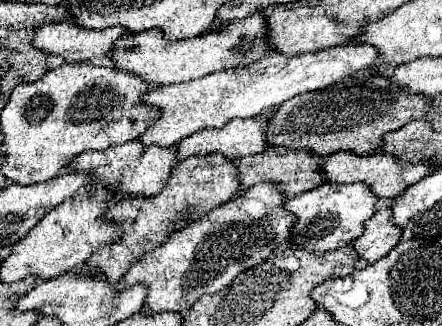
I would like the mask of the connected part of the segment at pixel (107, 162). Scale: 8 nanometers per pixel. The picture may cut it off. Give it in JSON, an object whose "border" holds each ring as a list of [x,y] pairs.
{"border":[[[129,140],[125,144],[117,144],[117,146],[109,146],[107,150],[87,150],[85,154],[79,154],[77,162],[73,162],[73,170],[79,172],[87,172],[93,170],[95,172],[95,180],[87,186],[89,190],[93,186],[109,186],[115,192],[127,192],[133,196],[153,196],[157,194],[157,190],[161,190],[169,178],[173,168],[177,166],[177,146],[145,146],[137,140]]]}

